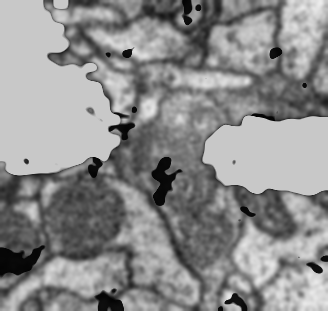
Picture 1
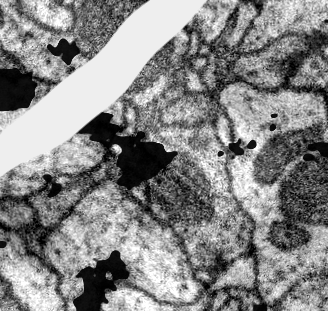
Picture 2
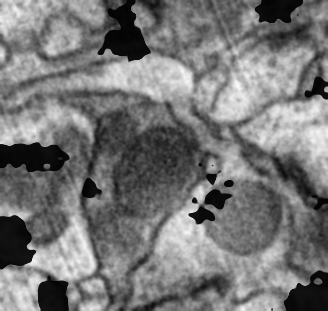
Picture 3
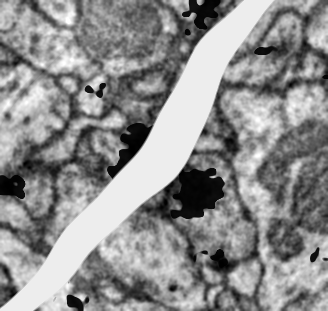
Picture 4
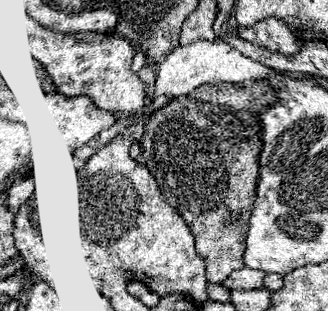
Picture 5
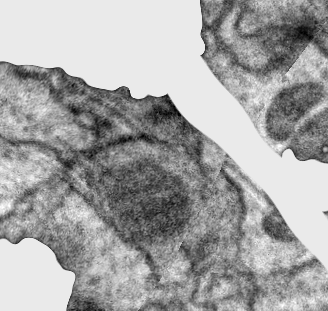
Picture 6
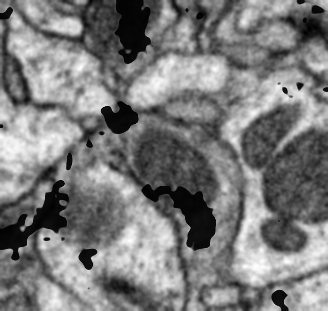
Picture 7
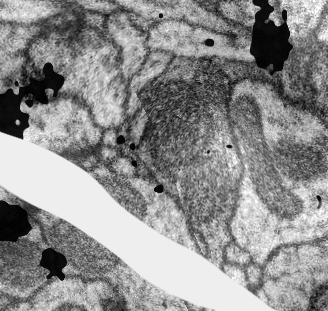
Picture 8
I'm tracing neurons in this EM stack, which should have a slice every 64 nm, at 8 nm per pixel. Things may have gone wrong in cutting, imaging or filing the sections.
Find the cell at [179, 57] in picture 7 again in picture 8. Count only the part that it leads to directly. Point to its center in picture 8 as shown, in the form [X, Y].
[187, 41]

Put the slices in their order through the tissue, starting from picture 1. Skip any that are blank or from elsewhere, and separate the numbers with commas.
1, 8, 3, 5, 7, 6, 2, 4

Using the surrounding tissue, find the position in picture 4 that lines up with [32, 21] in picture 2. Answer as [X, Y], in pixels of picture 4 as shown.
[25, 8]

